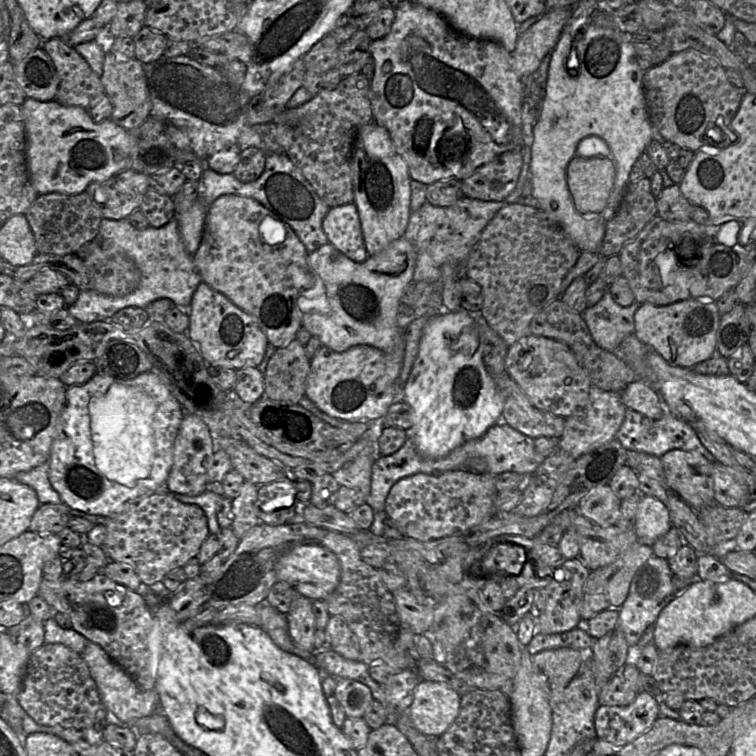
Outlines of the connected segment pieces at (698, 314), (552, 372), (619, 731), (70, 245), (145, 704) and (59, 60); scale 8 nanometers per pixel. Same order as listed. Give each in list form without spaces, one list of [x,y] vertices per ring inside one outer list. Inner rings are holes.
[[[686,299],[664,306],[644,302],[634,314],[634,334],[671,365],[691,369],[716,353],[720,317],[713,300]]]
[[[531,333],[508,347],[505,367],[531,403],[546,413],[568,418],[583,408],[592,386],[575,353],[564,343]]]
[[[643,690],[626,706],[600,705],[595,712],[594,726],[599,739],[624,746],[649,729],[659,716],[658,702],[651,693]]]
[[[86,190],[79,194],[53,192],[38,195],[25,216],[33,232],[38,254],[50,255],[75,254],[83,244],[96,237],[103,219]]]
[[[88,641],[81,655],[88,665],[102,702],[111,714],[112,719],[122,725],[129,725],[133,721],[149,716],[157,710],[157,692],[154,689],[150,691],[140,689],[127,672],[115,663],[99,645]]]
[[[62,38],[45,40],[41,48],[50,56],[59,76],[55,100],[67,106],[88,109],[92,101],[105,93],[101,77]]]

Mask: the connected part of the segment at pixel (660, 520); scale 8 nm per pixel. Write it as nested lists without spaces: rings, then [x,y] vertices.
[[[642,495],[636,514],[634,531],[640,541],[653,543],[672,526],[669,511],[660,500]]]

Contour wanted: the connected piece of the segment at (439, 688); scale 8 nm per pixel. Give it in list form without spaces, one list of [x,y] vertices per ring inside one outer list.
[[[421,680],[414,689],[408,715],[419,732],[437,738],[458,716],[460,702],[461,697],[448,685]]]

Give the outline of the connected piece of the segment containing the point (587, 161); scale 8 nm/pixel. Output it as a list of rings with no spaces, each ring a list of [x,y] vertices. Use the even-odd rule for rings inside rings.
[[[597,152],[574,156],[566,168],[566,181],[576,213],[587,217],[601,211],[615,181],[613,162]]]

